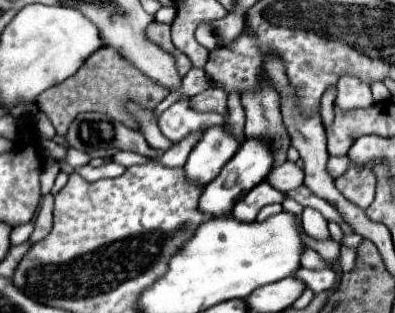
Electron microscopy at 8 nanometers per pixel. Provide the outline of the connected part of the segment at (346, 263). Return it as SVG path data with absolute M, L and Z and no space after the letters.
M342 247L342 251L340 251L340 267L342 267L344 273L354 269L354 261L356 261L356 249Z

